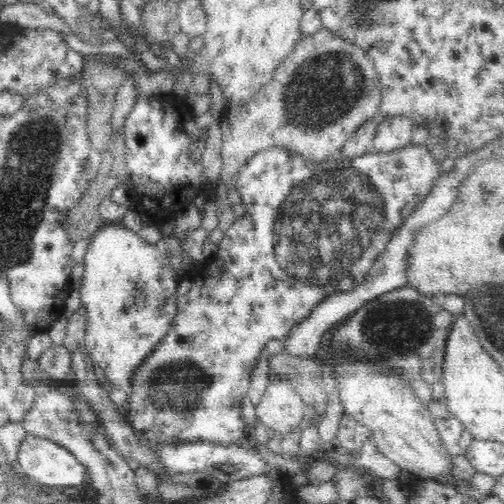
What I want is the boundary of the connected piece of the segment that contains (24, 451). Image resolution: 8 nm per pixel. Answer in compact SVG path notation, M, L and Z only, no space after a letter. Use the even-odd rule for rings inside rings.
M27 432L24 439L20 442L17 454L17 469L19 469L23 476L30 477L30 480L34 480L42 486L59 488L87 485L89 477L84 465L78 462L74 454L53 440L43 436L34 436L32 433Z

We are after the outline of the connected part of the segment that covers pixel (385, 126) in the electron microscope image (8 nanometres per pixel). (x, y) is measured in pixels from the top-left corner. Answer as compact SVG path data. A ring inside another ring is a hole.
M406 116L383 118L376 128L373 138L374 148L378 152L390 152L402 148L411 142L411 134L416 124Z

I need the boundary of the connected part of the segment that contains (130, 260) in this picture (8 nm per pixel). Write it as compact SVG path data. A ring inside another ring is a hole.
M122 223L106 224L88 239L89 246L84 257L85 272L81 284L82 305L86 307L86 332L84 345L95 365L104 371L114 388L132 382L136 368L152 354L166 336L172 316L176 316L176 290L183 286L169 266L166 250L162 244L146 243L138 233Z

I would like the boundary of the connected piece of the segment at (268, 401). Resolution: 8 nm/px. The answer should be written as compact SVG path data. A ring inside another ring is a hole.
M280 379L268 383L264 394L260 397L259 404L255 406L257 418L274 432L274 439L276 440L280 440L291 430L303 428L306 423L306 411L307 408L304 401L300 398L295 388Z

